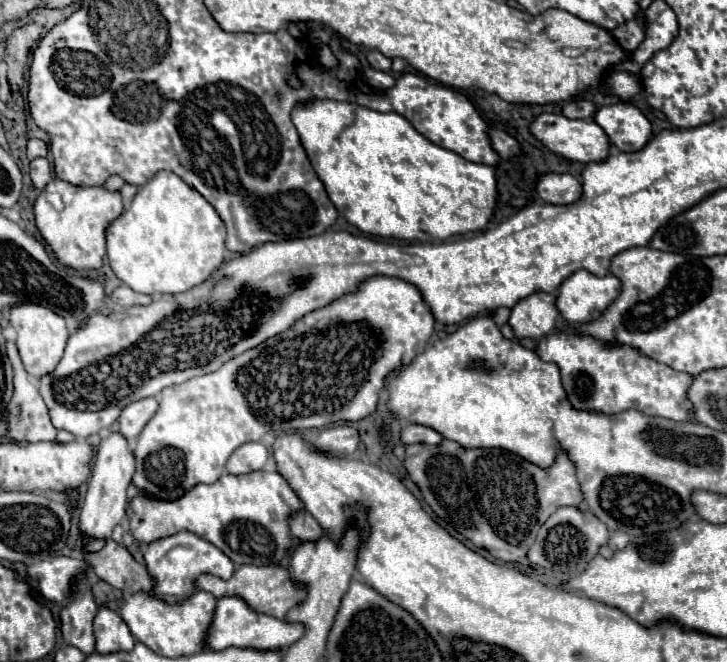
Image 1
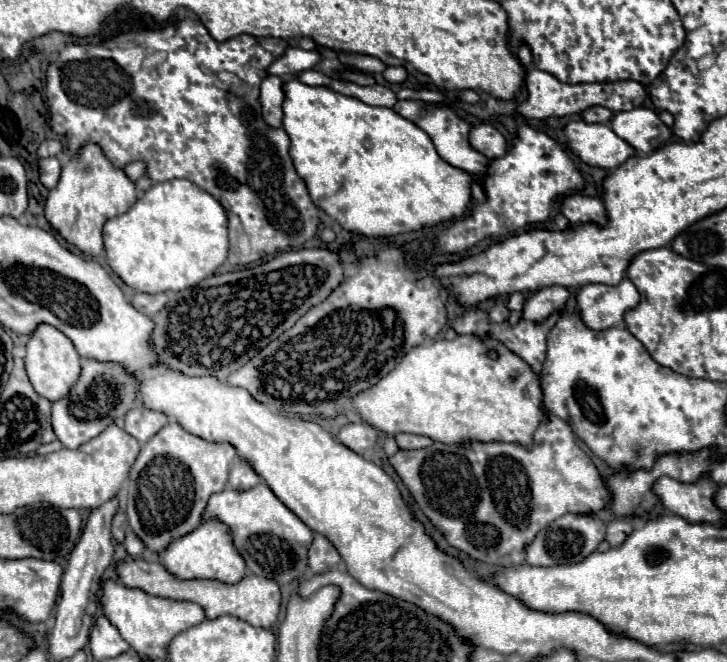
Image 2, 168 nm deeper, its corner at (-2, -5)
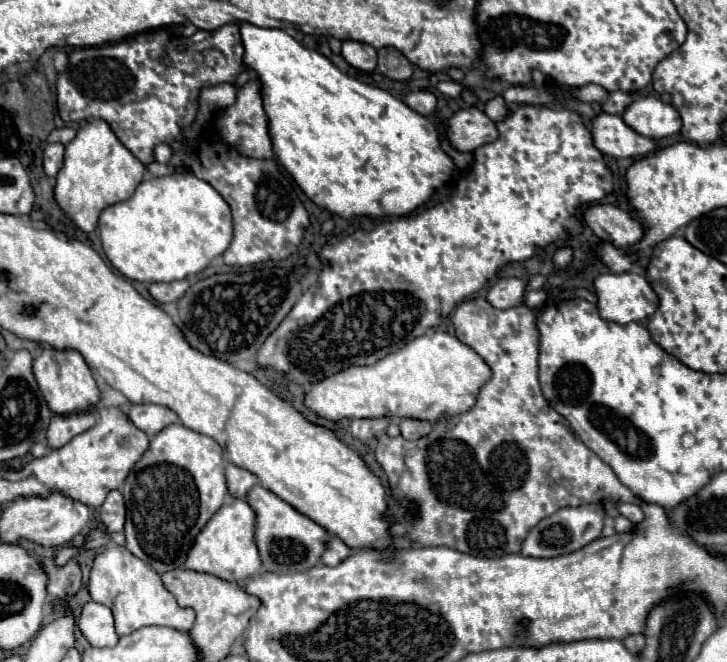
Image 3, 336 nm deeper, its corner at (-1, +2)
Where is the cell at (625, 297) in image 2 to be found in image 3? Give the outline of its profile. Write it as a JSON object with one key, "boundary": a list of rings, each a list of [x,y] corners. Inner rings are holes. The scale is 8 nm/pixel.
{"boundary":[[[605,273],[595,279],[595,289],[597,289],[597,297],[599,297],[599,303],[597,303],[599,313],[607,321],[645,323],[647,317],[651,317],[651,313],[655,313],[655,309],[659,307],[659,297],[651,289],[651,283],[647,281],[647,277],[643,273],[619,273],[619,275]]]}

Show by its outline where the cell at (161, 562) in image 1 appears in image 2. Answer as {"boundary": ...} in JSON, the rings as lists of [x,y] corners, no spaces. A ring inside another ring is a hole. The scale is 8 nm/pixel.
{"boundary":[[[208,520],[200,524],[200,528],[188,532],[188,536],[182,536],[180,540],[172,540],[172,544],[168,544],[168,548],[164,548],[164,552],[160,552],[160,556],[156,558],[160,564],[164,564],[164,568],[172,576],[180,580],[212,578],[224,584],[236,584],[246,574],[244,558],[236,552],[228,528],[216,520]]]}

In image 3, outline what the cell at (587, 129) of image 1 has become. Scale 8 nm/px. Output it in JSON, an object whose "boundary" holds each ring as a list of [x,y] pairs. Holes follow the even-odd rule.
{"boundary":[[[601,113],[591,125],[595,147],[609,157],[645,157],[657,149],[657,141],[633,131],[621,115]]]}

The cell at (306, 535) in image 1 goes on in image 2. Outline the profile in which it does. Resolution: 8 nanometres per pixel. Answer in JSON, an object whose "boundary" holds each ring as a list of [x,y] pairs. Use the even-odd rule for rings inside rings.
{"boundary":[[[314,534],[314,540],[308,550],[308,568],[314,574],[320,574],[320,572],[336,568],[340,562],[342,562],[342,558],[340,558],[338,550],[322,534]]]}

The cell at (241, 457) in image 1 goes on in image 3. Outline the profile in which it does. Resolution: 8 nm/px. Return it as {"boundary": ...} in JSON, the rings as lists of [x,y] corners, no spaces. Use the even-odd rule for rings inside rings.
{"boundary":[[[235,465],[225,467],[225,477],[227,477],[227,485],[229,485],[229,495],[233,499],[247,497],[251,487],[257,483],[257,477],[253,473],[249,473],[241,467],[235,467]]]}

